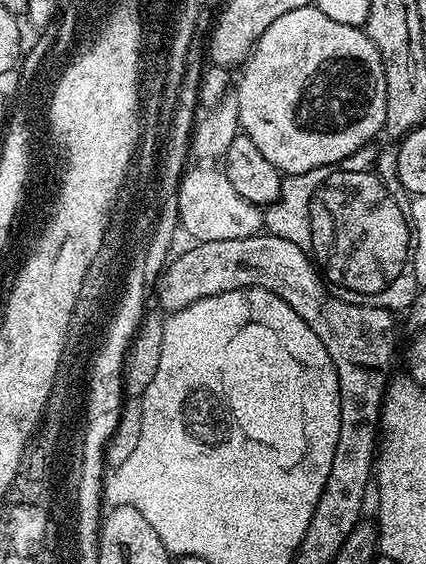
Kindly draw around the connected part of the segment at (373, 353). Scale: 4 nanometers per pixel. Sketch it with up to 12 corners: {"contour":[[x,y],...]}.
{"contour":[[270,233],[190,244],[165,311],[250,288],[311,327],[340,389],[340,431],[379,433],[388,310],[333,294]]}

